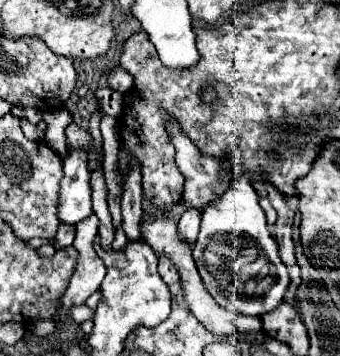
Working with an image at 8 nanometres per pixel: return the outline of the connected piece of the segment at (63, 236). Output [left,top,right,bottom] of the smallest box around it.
[54,223,74,249]

